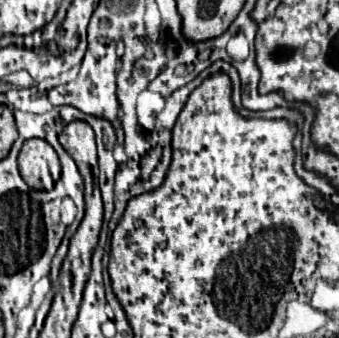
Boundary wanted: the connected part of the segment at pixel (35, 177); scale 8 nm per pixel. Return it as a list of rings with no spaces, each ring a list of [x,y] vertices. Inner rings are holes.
[[[42,139],[24,143],[18,155],[20,175],[30,189],[48,191],[61,176],[61,165],[56,151]]]

